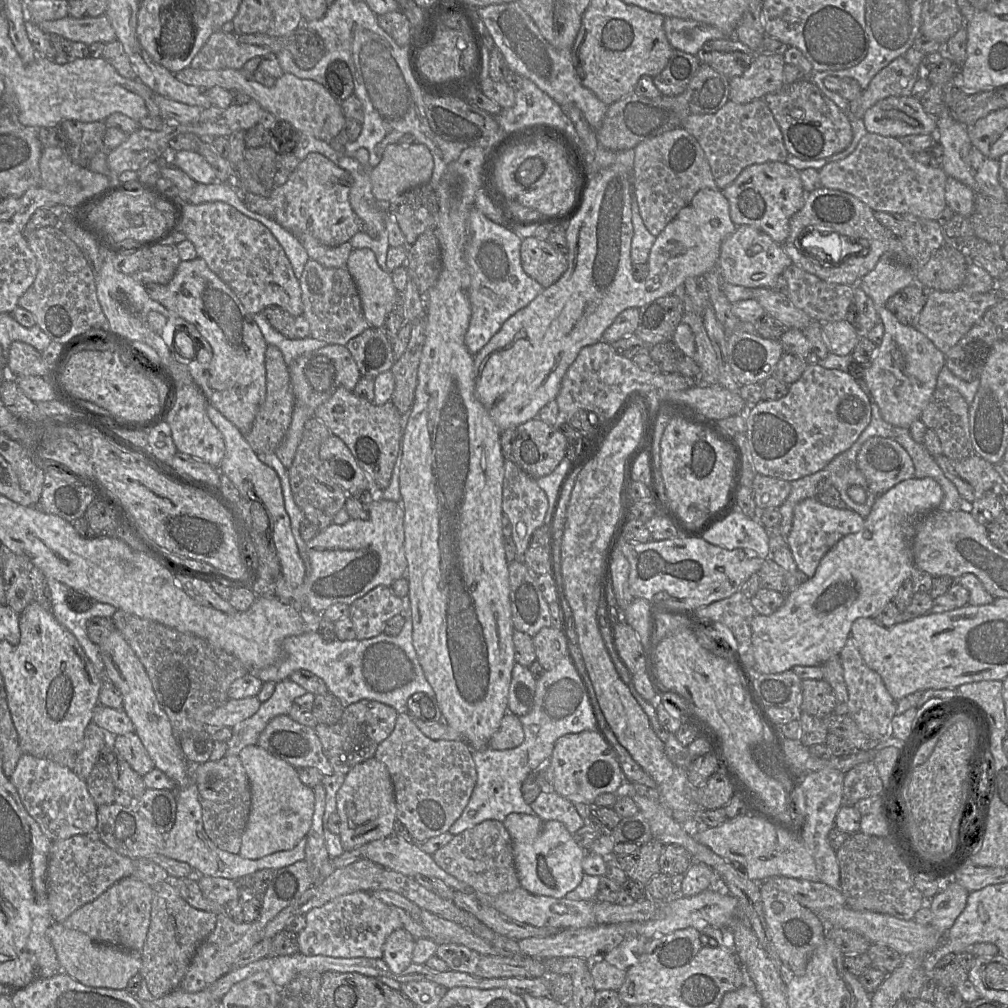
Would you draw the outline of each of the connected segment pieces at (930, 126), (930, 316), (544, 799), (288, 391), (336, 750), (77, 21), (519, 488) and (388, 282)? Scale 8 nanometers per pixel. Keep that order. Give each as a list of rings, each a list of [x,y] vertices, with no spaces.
[[[888,97],[868,109],[862,118],[868,133],[900,138],[908,135],[936,137],[937,121],[928,115],[920,100]]]
[[[963,288],[956,291],[928,291],[926,304],[913,326],[946,354],[1002,297],[997,291],[971,293]]]
[[[541,791],[530,806],[539,818],[559,821],[571,834],[585,826],[574,803],[554,791]]]
[[[268,345],[265,351],[266,397],[260,406],[250,431],[245,439],[256,453],[273,453],[286,435],[295,408],[295,397],[292,389],[289,367],[284,356],[275,345]]]
[[[374,700],[350,704],[334,725],[317,724],[314,728],[335,773],[346,775],[357,764],[375,757],[377,747],[393,731],[398,712],[391,706]]]
[[[106,14],[94,18],[74,18],[67,15],[58,20],[43,21],[40,28],[47,34],[58,34],[71,42],[90,45],[116,40],[116,32]]]
[[[505,459],[504,478],[502,488],[502,510],[512,525],[511,537],[516,545],[515,560],[523,562],[523,556],[530,546],[532,533],[544,524],[544,518],[548,509],[546,493],[538,486],[536,479],[529,476],[514,461]]]
[[[368,248],[353,249],[346,268],[356,284],[366,320],[371,327],[383,327],[387,314],[401,299],[391,273],[379,266],[374,252]]]

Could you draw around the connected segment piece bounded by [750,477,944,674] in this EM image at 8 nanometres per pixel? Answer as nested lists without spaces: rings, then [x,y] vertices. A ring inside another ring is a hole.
[[[930,477],[926,478],[911,478],[904,480],[887,492],[879,495],[869,513],[865,519],[864,527],[857,533],[849,534],[843,537],[831,550],[829,550],[819,563],[816,573],[813,577],[809,578],[805,583],[801,584],[796,590],[786,594],[786,600],[784,604],[771,615],[764,616],[757,614],[751,621],[751,640],[753,646],[753,655],[755,665],[753,669],[750,669],[752,674],[778,674],[793,669],[795,666],[821,666],[832,657],[838,657],[843,647],[846,644],[847,639],[850,637],[852,623],[858,618],[873,617],[878,614],[884,606],[891,602],[898,592],[898,589],[902,583],[911,577],[913,570],[915,569],[913,559],[911,542],[915,535],[915,530],[919,520],[927,513],[938,509],[943,499],[943,490],[941,486]]]

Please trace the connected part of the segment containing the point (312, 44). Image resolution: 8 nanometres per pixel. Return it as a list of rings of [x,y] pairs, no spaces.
[[[298,26],[290,34],[275,37],[262,33],[236,35],[245,44],[268,47],[275,54],[287,49],[301,69],[312,69],[325,53],[325,44],[315,32]]]

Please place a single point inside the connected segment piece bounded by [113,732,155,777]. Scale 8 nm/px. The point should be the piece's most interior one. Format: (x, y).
(129, 746)

